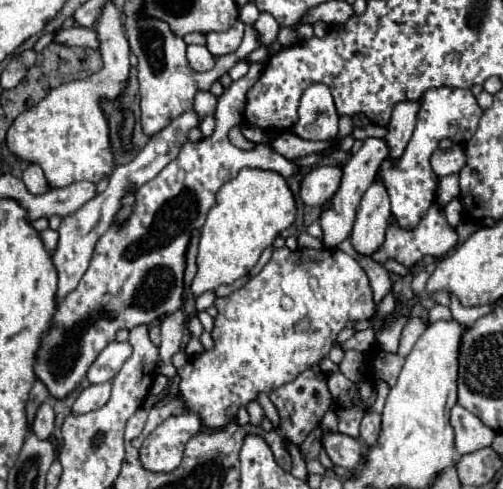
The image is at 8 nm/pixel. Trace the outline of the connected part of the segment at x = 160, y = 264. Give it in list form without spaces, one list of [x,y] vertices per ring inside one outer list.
[[[250,63],[250,71],[242,79],[232,81],[232,85],[228,89],[224,89],[224,93],[218,97],[218,107],[214,113],[216,131],[210,137],[200,139],[196,143],[186,141],[182,145],[178,157],[172,163],[168,163],[152,181],[148,181],[146,185],[142,185],[136,191],[136,207],[134,207],[130,221],[124,227],[112,225],[98,239],[88,271],[80,279],[78,287],[58,303],[56,315],[52,319],[52,327],[46,333],[46,337],[42,339],[42,345],[38,351],[34,371],[36,371],[36,377],[46,383],[52,397],[64,399],[70,391],[74,391],[78,387],[78,383],[86,377],[86,371],[92,365],[92,361],[100,355],[100,351],[108,343],[114,341],[118,329],[124,329],[124,327],[132,329],[132,327],[142,325],[142,323],[148,325],[150,321],[160,319],[164,315],[170,315],[178,307],[182,307],[184,255],[186,255],[186,247],[190,241],[190,233],[204,225],[210,207],[216,203],[216,193],[226,181],[234,179],[242,167],[270,169],[270,171],[278,171],[282,177],[292,177],[300,171],[296,161],[290,161],[290,159],[274,153],[268,147],[268,143],[258,143],[253,150],[242,151],[228,141],[228,131],[234,125],[242,123],[246,93],[250,89],[250,85],[254,85],[254,81],[258,81],[260,73],[262,73],[262,65]]]

